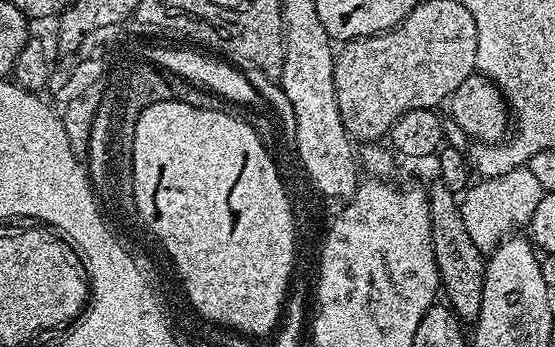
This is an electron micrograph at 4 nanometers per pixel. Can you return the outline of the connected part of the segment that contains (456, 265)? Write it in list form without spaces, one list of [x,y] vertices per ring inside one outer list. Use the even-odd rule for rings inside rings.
[[[437,179],[433,186],[428,186],[427,192],[431,215],[431,243],[441,276],[444,300],[462,322],[476,322],[483,303],[486,254],[481,253],[475,243],[471,243],[471,236],[467,235],[466,224],[463,223],[463,215],[460,213],[458,198],[452,191]]]

